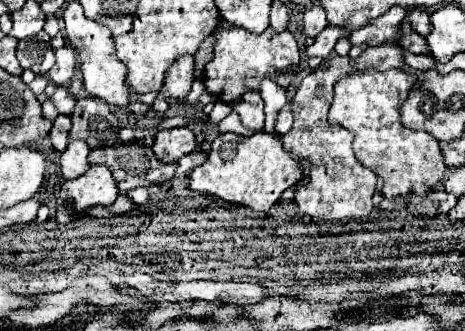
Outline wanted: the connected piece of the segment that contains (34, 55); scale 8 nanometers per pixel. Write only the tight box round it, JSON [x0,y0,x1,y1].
[16,36,56,74]

